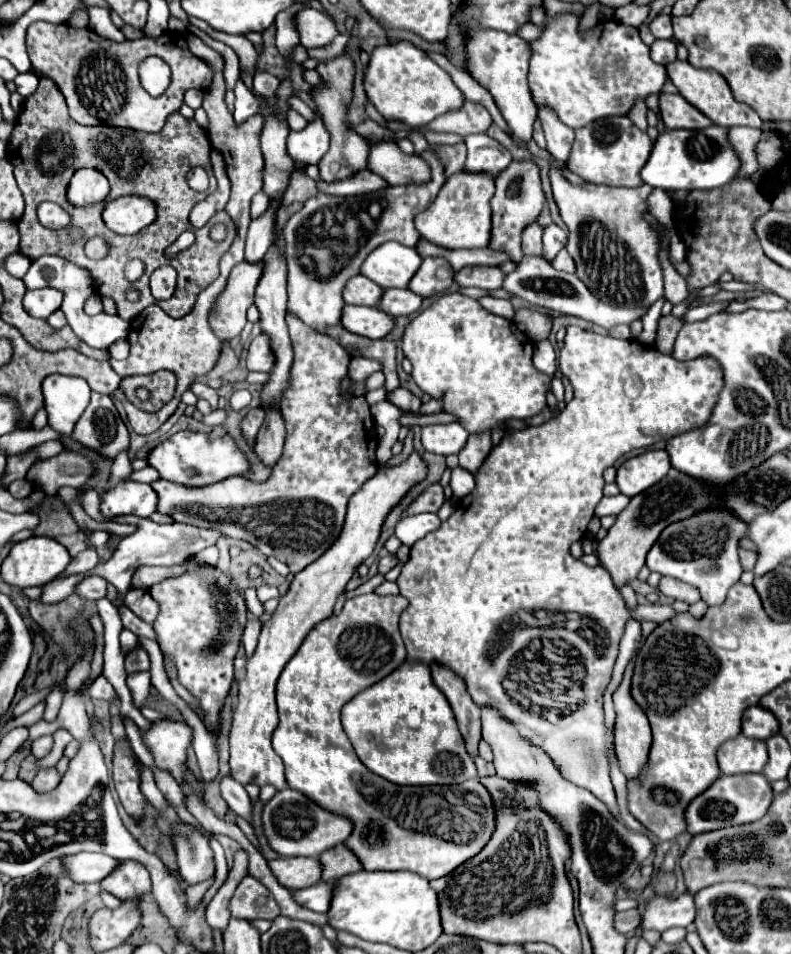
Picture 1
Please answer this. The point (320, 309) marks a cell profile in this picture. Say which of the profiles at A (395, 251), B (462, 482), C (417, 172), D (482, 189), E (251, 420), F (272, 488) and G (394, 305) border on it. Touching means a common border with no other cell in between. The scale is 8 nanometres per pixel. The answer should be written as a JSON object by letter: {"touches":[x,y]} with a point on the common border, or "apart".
{"A":{"touches":[381,244]},"B":"apart","C":{"touches":[416,182]},"D":{"touches":[426,208]},"E":"apart","F":{"touches":[304,321]},"G":"apart"}

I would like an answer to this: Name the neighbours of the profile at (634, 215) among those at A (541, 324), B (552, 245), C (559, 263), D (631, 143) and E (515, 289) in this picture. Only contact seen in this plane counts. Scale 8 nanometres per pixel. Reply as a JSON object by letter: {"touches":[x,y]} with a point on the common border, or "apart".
{"A":"apart","B":{"touches":[567,239]},"C":{"touches":[572,258]},"D":{"touches":[613,185]},"E":{"touches":[602,301]}}

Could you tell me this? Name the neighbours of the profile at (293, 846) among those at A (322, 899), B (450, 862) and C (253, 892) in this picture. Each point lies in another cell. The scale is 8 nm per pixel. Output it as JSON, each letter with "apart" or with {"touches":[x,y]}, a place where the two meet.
{"A":"apart","B":{"touches":[324,809]},"C":"apart"}

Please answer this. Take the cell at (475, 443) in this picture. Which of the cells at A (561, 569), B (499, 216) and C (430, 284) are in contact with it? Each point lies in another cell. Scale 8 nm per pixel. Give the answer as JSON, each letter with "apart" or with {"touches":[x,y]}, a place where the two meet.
{"A":{"touches":[484,459]},"B":"apart","C":"apart"}

